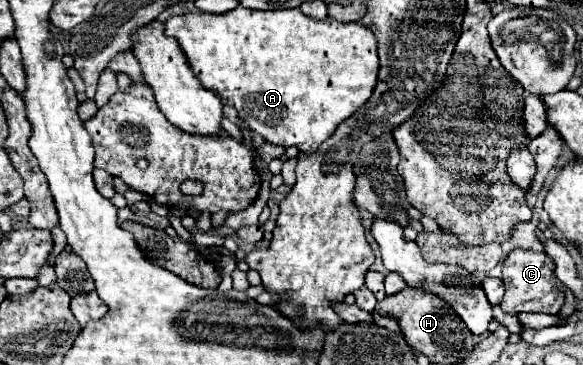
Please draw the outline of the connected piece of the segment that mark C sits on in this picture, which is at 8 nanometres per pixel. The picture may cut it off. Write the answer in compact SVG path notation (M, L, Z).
M515 248L503 262L501 278L505 284L505 296L501 300L501 310L507 314L521 314L521 312L557 314L565 300L561 282L555 276L555 262L545 252Z

